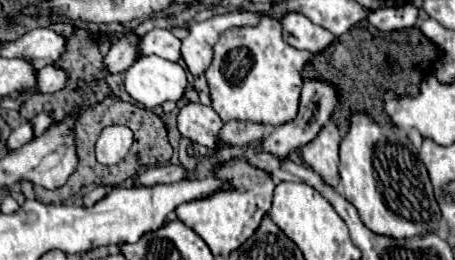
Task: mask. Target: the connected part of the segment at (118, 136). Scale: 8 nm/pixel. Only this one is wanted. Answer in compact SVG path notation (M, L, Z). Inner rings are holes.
M107 126L97 140L97 162L113 166L119 164L133 144L133 132L127 126Z

